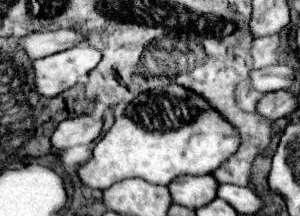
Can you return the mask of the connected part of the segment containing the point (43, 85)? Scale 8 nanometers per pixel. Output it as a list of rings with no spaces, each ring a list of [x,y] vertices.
[[[78,45],[56,55],[36,59],[36,89],[44,97],[56,97],[58,93],[74,87],[100,63],[100,51],[90,45]]]

